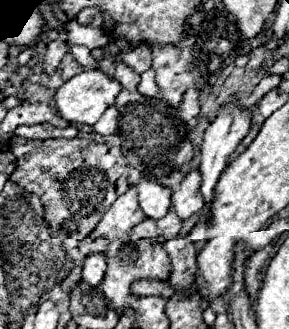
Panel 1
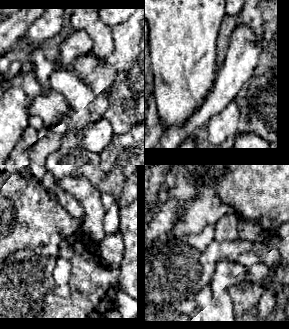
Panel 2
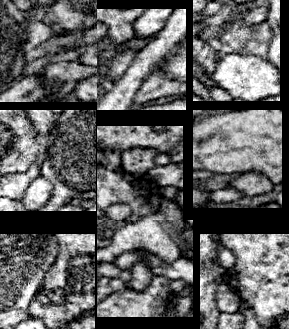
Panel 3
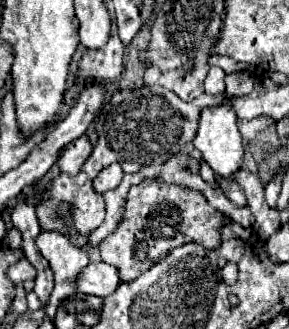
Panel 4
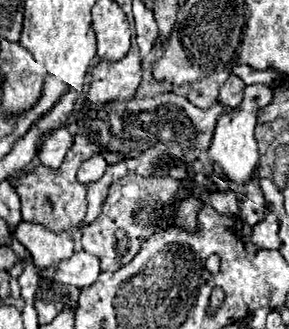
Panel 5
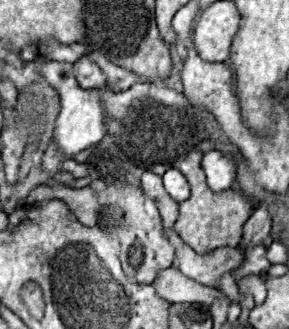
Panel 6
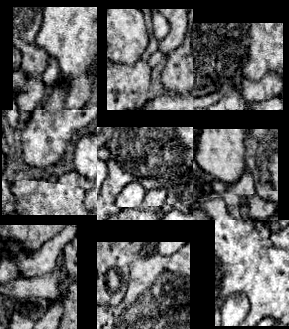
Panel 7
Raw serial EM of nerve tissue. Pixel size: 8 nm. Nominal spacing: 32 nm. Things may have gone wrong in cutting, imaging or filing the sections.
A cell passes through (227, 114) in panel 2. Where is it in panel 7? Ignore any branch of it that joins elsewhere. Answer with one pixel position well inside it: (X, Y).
(90, 152)

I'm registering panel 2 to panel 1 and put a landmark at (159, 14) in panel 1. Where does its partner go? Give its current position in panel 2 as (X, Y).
(243, 185)

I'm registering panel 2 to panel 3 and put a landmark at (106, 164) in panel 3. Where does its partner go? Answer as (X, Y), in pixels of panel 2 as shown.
(112, 279)

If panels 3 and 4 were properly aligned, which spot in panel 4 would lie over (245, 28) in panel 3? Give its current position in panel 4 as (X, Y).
(270, 143)

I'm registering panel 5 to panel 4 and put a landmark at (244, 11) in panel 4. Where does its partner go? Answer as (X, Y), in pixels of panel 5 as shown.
(261, 21)

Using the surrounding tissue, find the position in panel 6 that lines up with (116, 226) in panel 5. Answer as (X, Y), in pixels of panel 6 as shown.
(144, 237)

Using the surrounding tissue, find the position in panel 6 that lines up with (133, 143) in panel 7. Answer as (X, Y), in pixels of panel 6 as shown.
(181, 130)

